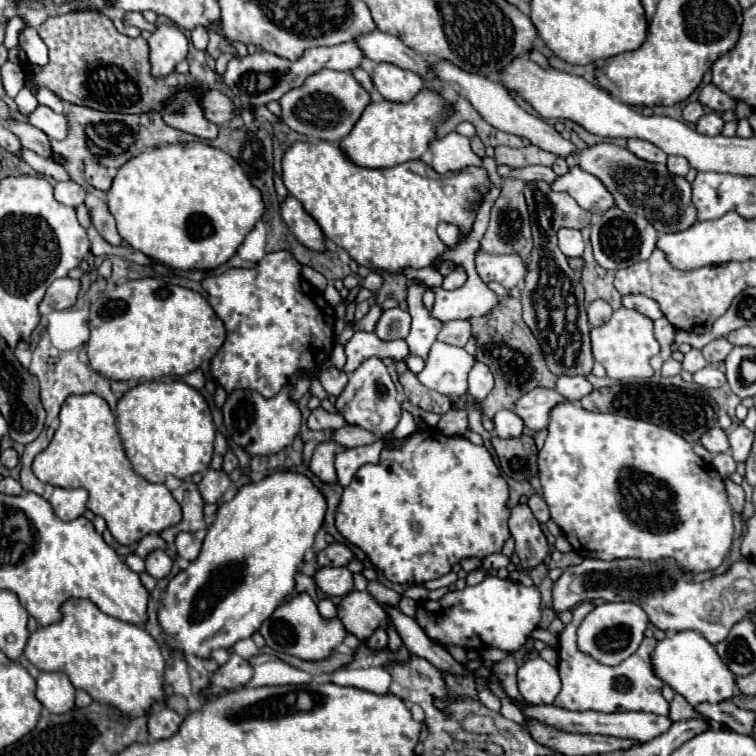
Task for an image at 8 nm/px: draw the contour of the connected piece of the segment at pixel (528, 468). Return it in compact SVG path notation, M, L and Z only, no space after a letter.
M523 434L519 438L491 438L491 446L499 458L499 466L501 466L501 472L515 478L515 480L529 480L531 476L537 474L537 448L535 448L535 442L531 436Z

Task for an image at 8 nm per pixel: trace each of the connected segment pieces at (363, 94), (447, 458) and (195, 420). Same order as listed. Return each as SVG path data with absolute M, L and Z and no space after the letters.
M323 70L315 76L309 76L303 86L293 88L287 92L287 96L283 96L283 100L279 100L283 110L281 120L291 130L329 142L341 142L351 132L369 102L371 94L351 76L351 72L335 70Z
M427 428L409 436L399 450L383 448L379 464L359 468L353 482L343 490L335 526L351 544L357 544L369 556L387 580L395 584L421 584L441 578L463 558L485 558L501 552L509 538L507 500L507 482L501 478L485 446L475 446L461 436L447 438L437 428Z
M143 382L125 392L117 404L117 428L125 448L127 458L133 464L133 470L149 482L165 482L167 476L175 476L179 480L189 478L195 472L205 472L213 458L213 440L215 426L209 404L205 398L185 382Z

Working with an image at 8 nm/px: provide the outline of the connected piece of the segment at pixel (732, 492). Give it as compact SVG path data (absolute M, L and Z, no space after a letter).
M729 478L725 480L725 488L727 488L729 502L731 502L733 510L735 510L737 514L741 514L741 510L743 510L743 498L745 498L745 494L743 494L743 488L741 488L739 484L735 484L735 482L731 482Z

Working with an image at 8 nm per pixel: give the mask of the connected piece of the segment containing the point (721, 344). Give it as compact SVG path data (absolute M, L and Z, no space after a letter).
M719 338L719 340L709 342L701 352L703 352L703 356L705 356L705 360L707 360L709 364L715 364L715 362L723 362L725 356L727 356L727 352L731 352L731 348L733 348L733 346L731 346L727 340Z

